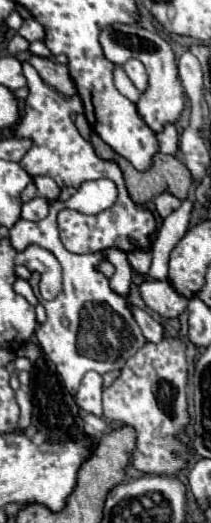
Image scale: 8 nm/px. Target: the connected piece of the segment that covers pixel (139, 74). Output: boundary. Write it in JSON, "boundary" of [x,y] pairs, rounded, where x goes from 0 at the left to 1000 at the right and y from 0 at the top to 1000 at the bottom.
{"boundary":[[[621,113],[621,117],[602,117],[583,124],[583,132],[611,143],[611,151],[640,159],[640,166],[659,174],[687,174],[687,166],[697,166],[697,136],[687,136],[678,120],[659,113]]]}

